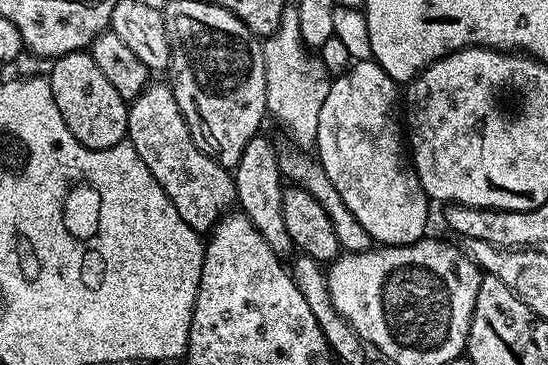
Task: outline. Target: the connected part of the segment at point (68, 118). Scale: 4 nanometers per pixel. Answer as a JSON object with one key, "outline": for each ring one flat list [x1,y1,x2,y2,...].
{"outline":[[90,51,70,52,58,57,49,81,65,125,81,146,99,151,128,139,128,101,123,100,119,91,109,83,109,78,105,78,97,62,93,62]]}

